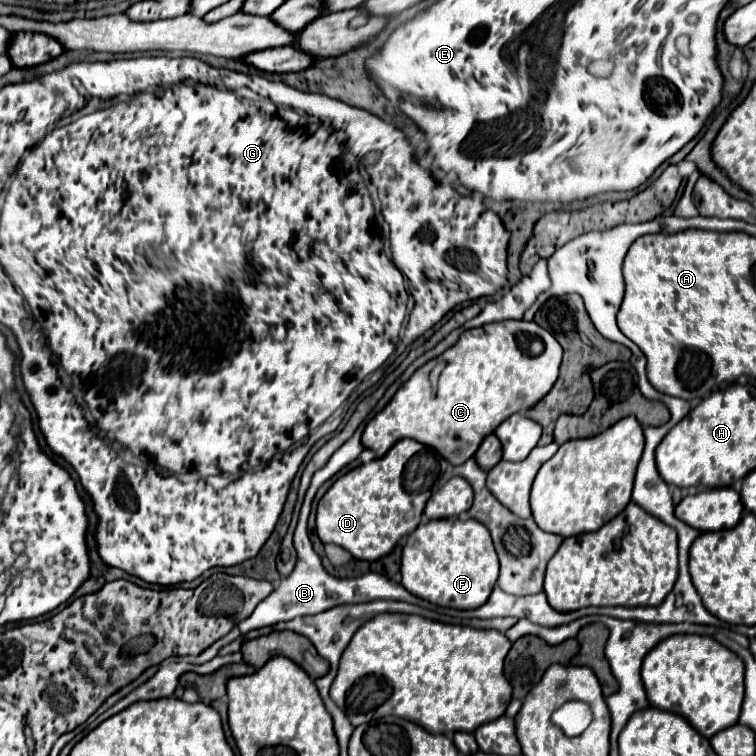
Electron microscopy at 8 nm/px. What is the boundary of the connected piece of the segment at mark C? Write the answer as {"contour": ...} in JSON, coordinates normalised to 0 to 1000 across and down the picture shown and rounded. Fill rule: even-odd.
{"contour":[[[664,425],[664,427],[648,427],[643,433],[619,435],[603,456],[590,462],[587,472],[579,472],[574,480],[563,480],[556,485],[540,507],[534,507],[521,528],[495,552],[487,557],[481,567],[481,591],[492,594],[497,604],[508,604],[516,591],[529,581],[548,581],[558,589],[566,589],[577,594],[593,612],[611,615],[614,610],[624,607],[632,597],[640,578],[656,570],[656,565],[672,554],[680,546],[693,546],[704,536],[709,536],[717,525],[722,525],[730,515],[730,509],[738,501],[738,485],[743,478],[743,459],[741,454],[714,430],[706,425]],[[579,478],[587,478],[590,485],[582,493],[577,520],[571,522],[571,507],[569,507],[569,491]]]}

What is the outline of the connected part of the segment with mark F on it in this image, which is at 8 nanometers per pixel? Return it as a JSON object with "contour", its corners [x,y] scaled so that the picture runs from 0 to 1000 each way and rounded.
{"contour":[[[579,687],[553,694],[532,726],[532,776],[582,803],[632,806],[651,784],[659,763],[659,737],[646,700],[632,689]]]}

